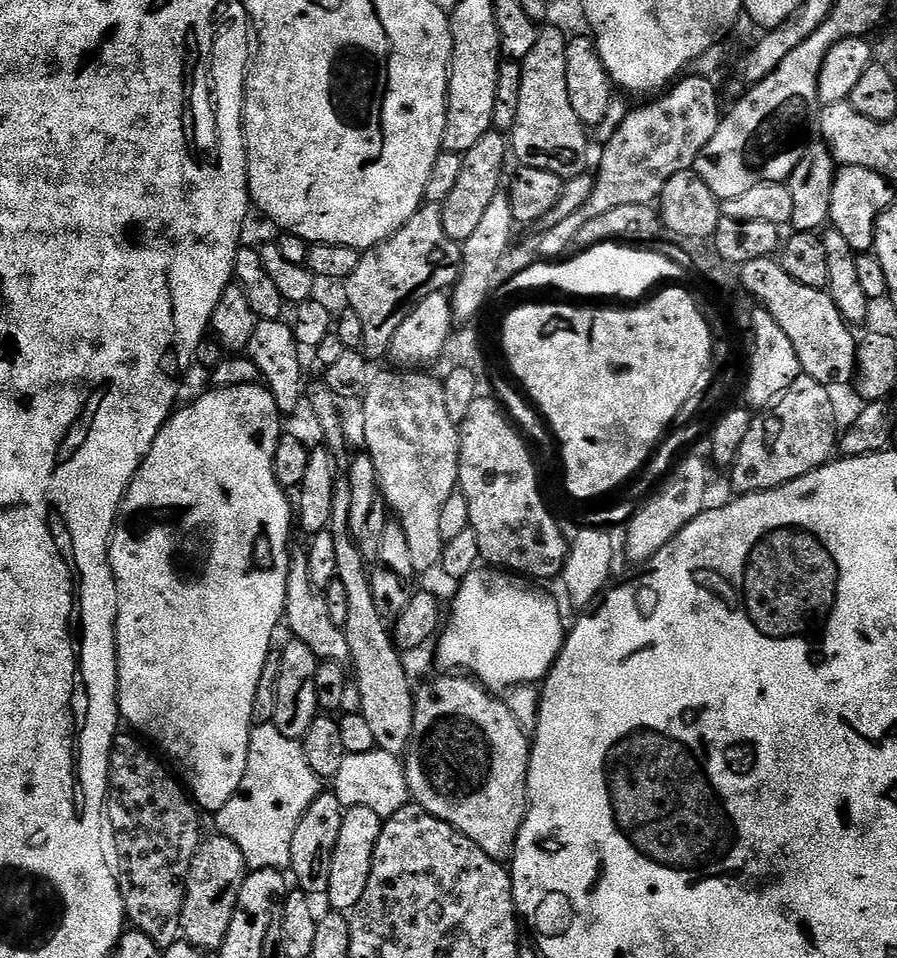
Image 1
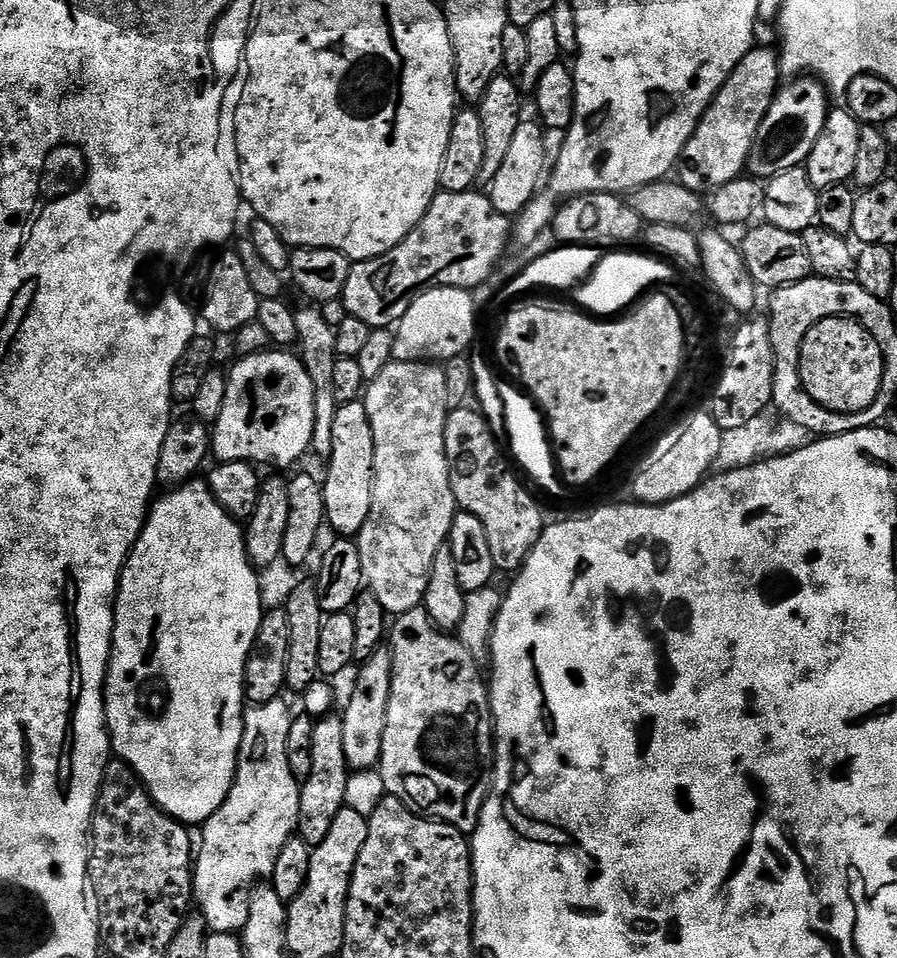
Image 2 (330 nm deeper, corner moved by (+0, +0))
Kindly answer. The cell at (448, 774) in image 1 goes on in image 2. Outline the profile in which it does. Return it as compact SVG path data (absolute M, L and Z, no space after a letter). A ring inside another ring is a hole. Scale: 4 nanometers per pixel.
M421 606L404 612L395 617L390 624L390 651L392 653L392 681L390 682L390 706L386 706L386 734L382 734L382 754L378 771L385 783L387 795L401 800L411 812L417 812L419 816L426 816L430 820L441 820L443 824L454 826L465 834L475 832L480 824L482 806L486 802L489 792L492 790L492 774L496 763L496 741L492 727L492 701L488 698L489 685L480 677L481 665L476 664L466 646L455 635L441 632L432 619L428 617L428 611Z

